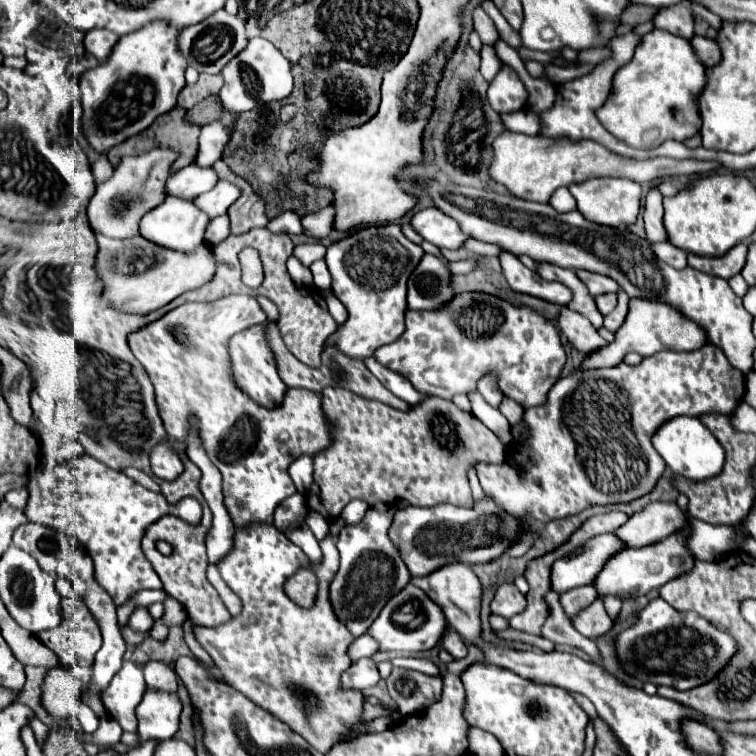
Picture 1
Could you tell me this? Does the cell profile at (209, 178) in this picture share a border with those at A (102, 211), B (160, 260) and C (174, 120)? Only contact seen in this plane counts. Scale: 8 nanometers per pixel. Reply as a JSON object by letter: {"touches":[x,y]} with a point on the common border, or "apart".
{"A":{"touches":[165,182]},"B":"apart","C":{"touches":[182,168]}}

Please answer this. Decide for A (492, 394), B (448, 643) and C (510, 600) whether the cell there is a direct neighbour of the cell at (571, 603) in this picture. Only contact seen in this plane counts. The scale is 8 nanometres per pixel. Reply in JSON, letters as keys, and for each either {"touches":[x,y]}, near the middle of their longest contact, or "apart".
{"A":"apart","B":"apart","C":"apart"}

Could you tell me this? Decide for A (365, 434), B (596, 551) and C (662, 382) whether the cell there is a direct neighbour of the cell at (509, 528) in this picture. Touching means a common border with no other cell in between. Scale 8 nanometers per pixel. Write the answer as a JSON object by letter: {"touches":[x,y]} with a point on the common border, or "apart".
{"A":{"touches":[443,503]},"B":"apart","C":{"touches":[500,507]}}

